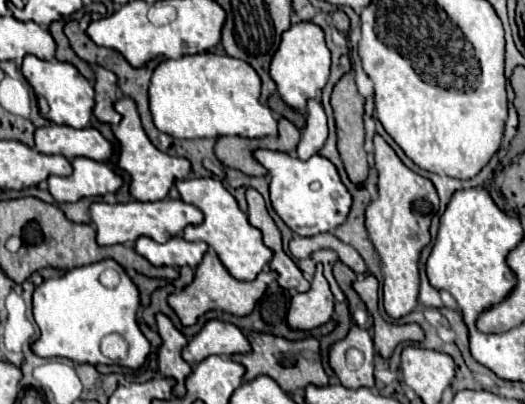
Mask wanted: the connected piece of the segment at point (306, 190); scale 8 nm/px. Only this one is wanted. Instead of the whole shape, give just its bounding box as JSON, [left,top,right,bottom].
[254,149,352,237]

